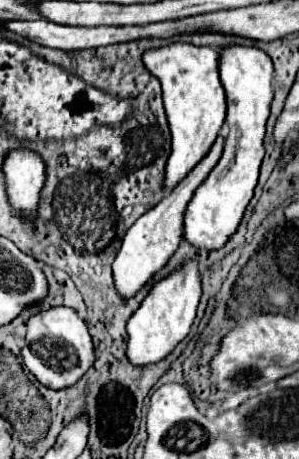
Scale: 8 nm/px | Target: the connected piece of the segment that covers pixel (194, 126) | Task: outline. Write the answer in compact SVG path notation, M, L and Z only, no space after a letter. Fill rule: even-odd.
M169 44L143 54L147 70L159 78L163 88L165 112L171 128L171 158L165 170L165 188L171 190L187 172L209 152L223 122L225 122L225 94L219 82L219 50L211 46Z

